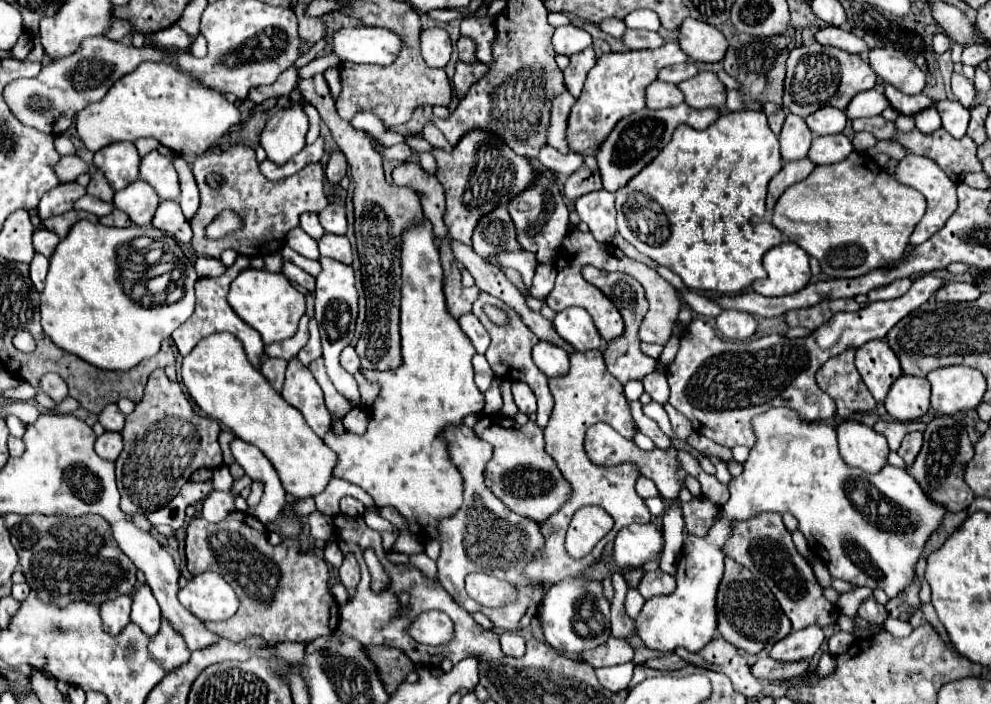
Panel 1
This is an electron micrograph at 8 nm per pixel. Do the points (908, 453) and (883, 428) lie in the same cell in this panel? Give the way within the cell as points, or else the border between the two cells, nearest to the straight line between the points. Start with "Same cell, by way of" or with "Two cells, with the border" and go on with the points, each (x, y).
Two cells, with the border (896, 451), (901, 447), (901, 442), (904, 440), (904, 437), (907, 434), (916, 431), (924, 431)

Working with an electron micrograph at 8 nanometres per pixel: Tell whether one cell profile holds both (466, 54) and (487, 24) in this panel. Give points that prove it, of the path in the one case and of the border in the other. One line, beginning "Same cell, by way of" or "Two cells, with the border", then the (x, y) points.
Two cells, with the border (461, 36), (470, 38), (475, 43), (476, 61)

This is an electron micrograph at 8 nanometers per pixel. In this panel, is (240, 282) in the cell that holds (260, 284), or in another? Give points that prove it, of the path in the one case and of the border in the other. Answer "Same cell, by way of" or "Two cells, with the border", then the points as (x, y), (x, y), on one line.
Same cell, by way of (249, 286)

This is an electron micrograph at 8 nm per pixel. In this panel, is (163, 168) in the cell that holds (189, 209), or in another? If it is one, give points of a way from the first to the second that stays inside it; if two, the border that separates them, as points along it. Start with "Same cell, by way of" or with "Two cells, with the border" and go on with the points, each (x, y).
Two cells, with the border (172, 160), (173, 166), (177, 171), (178, 181), (180, 184), (180, 196), (178, 201)

